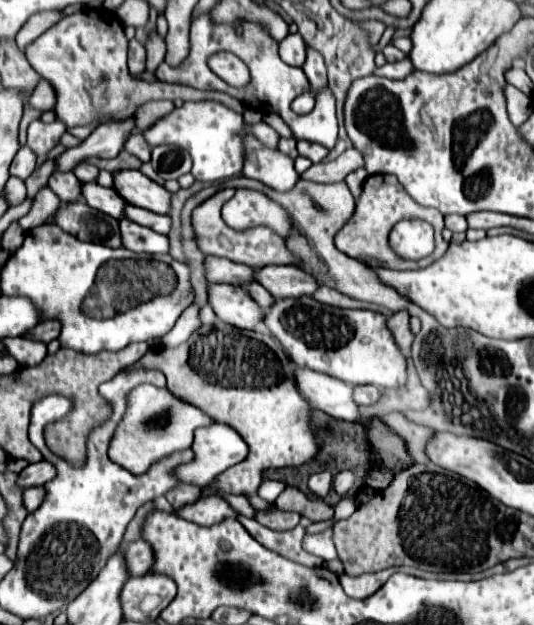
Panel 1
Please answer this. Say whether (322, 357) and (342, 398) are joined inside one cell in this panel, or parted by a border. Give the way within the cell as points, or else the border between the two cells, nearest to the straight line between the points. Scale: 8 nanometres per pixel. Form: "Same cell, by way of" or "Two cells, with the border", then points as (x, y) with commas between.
Two cells, with the border (294, 367), (307, 368), (312, 369), (313, 371), (326, 373), (328, 376), (336, 377), (337, 379), (345, 381), (345, 383), (350, 383), (353, 386)

